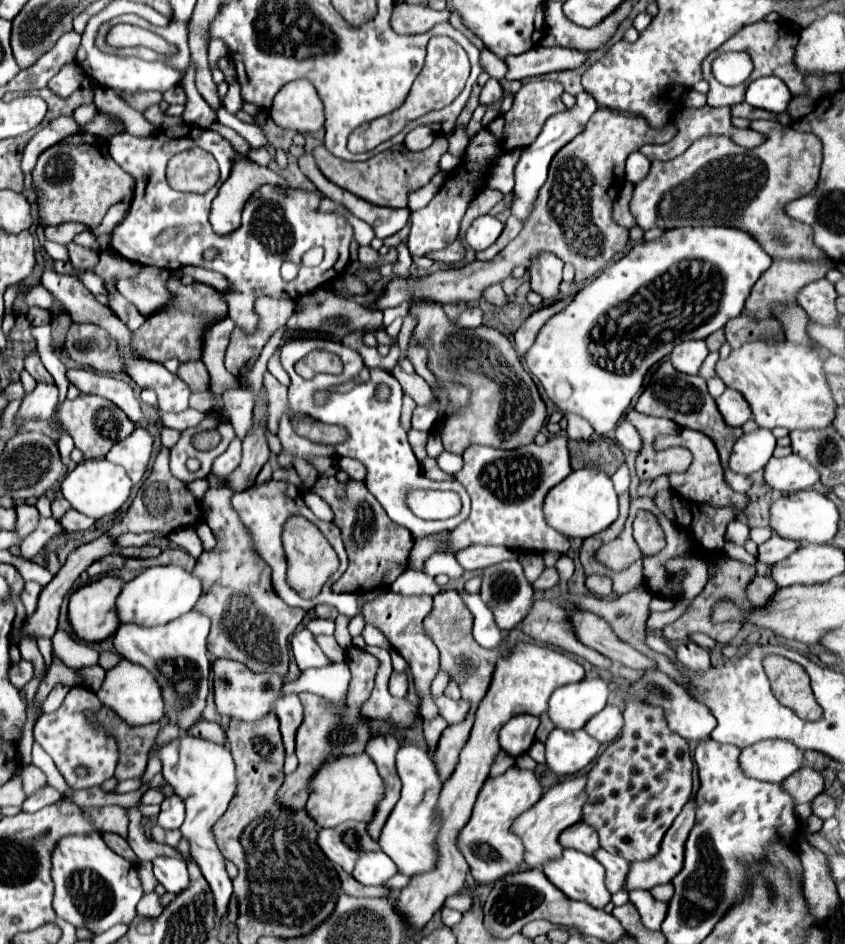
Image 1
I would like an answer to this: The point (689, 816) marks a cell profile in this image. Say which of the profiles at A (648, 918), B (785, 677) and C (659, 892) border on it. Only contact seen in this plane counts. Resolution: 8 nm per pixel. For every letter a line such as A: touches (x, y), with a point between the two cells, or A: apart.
A: touches (639, 889)
B: apart
C: touches (659, 884)

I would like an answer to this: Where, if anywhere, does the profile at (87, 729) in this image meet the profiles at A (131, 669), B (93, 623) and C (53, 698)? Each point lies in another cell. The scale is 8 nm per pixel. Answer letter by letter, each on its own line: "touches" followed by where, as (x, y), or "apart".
A: touches (99, 698)
B: apart
C: touches (61, 703)

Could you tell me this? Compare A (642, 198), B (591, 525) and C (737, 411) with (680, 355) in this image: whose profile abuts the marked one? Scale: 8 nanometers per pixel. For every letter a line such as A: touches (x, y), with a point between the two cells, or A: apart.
A: apart
B: apart
C: apart

